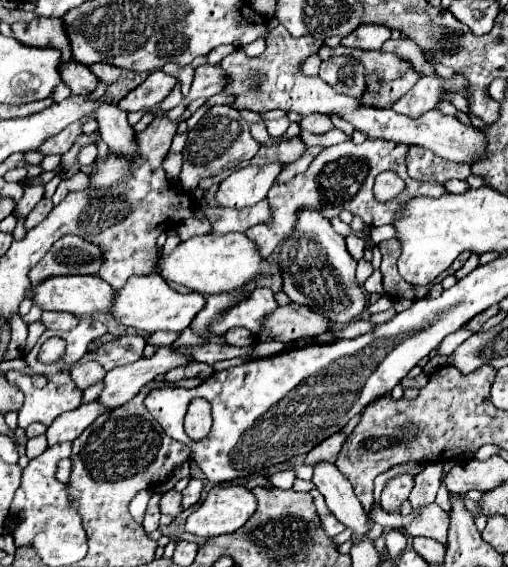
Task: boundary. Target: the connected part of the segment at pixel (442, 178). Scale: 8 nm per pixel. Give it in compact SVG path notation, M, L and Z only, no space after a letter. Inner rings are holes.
M412 146L408 152L408 174L416 180L434 180L438 184L446 184L452 178L466 180L472 174L472 166L462 162L446 162L430 150Z

